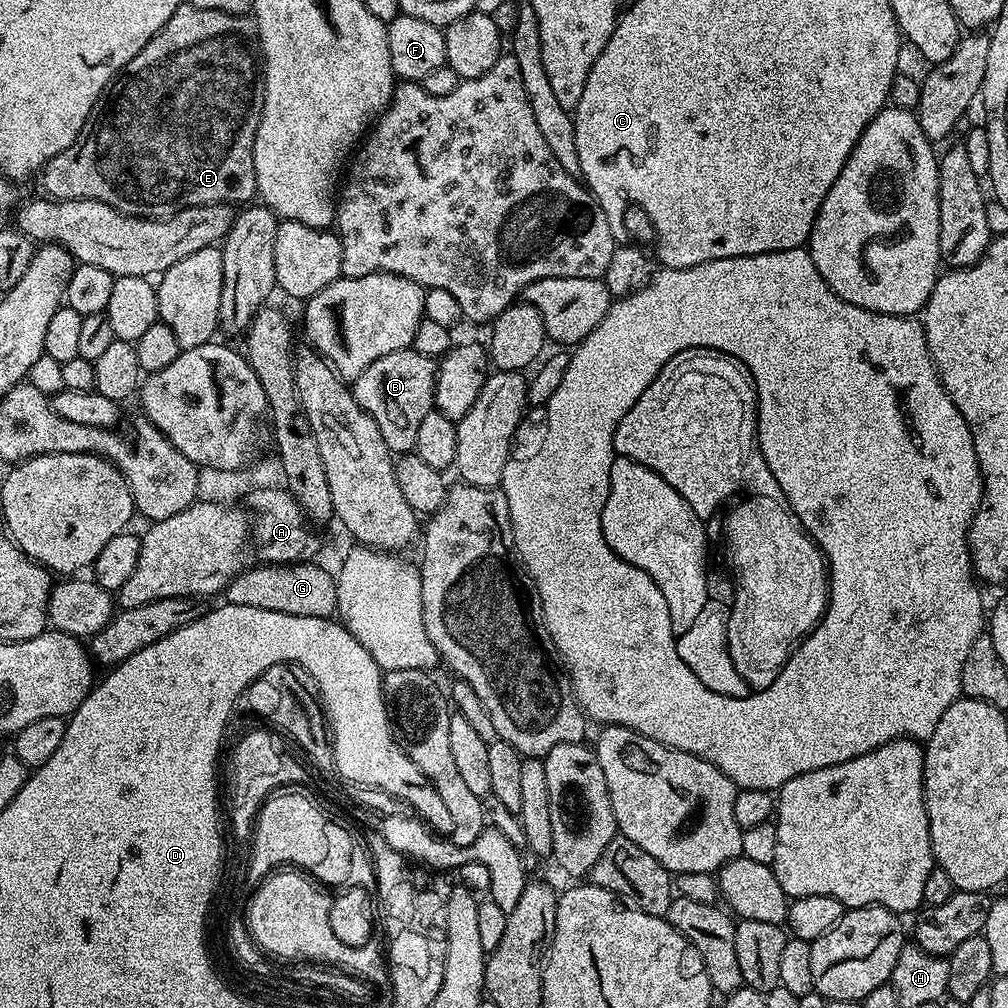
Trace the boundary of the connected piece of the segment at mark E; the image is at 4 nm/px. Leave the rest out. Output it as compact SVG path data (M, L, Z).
M182 2L170 14L166 26L142 46L142 50L124 71L116 77L107 89L106 95L96 103L96 109L88 115L88 121L78 134L78 138L62 154L54 154L50 162L42 169L44 188L54 200L97 200L106 202L106 206L117 208L125 216L147 216L163 218L181 212L190 206L203 204L227 204L240 206L256 196L256 175L254 174L254 138L258 134L258 122L262 118L262 102L264 101L264 77L262 75L262 57L260 55L260 39L256 33L256 21L251 15L239 16L226 14L222 10L202 10L198 6L190 6Z

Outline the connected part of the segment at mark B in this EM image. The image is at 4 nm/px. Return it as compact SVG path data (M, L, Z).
M403 348L366 366L351 385L352 397L366 414L374 418L374 422L378 422L378 430L382 430L382 438L393 454L413 451L418 426L422 426L422 418L434 408L437 367L433 357L418 354L413 348Z

